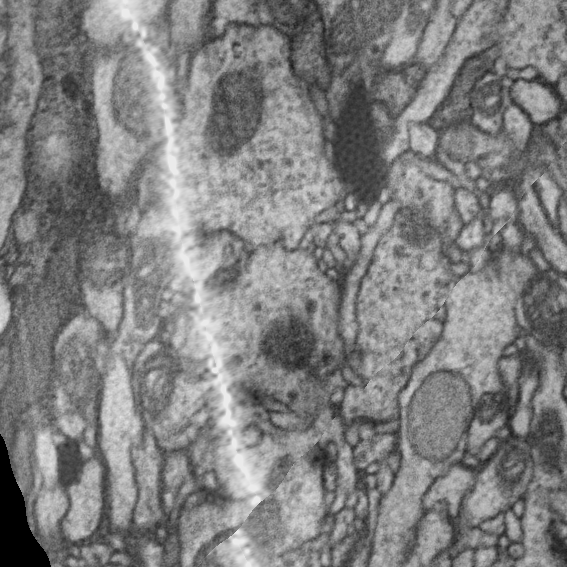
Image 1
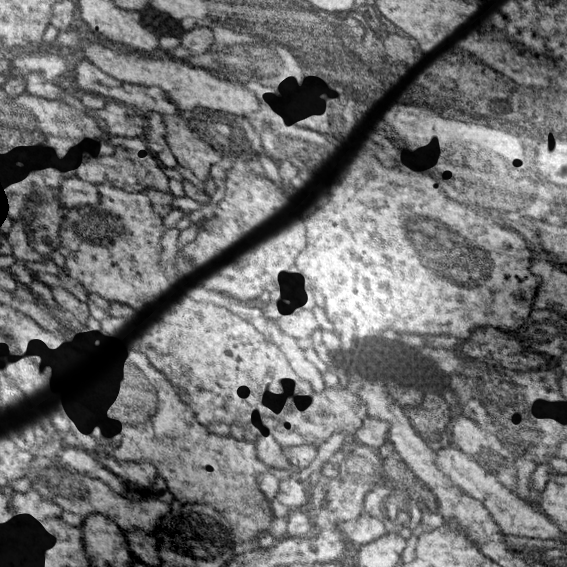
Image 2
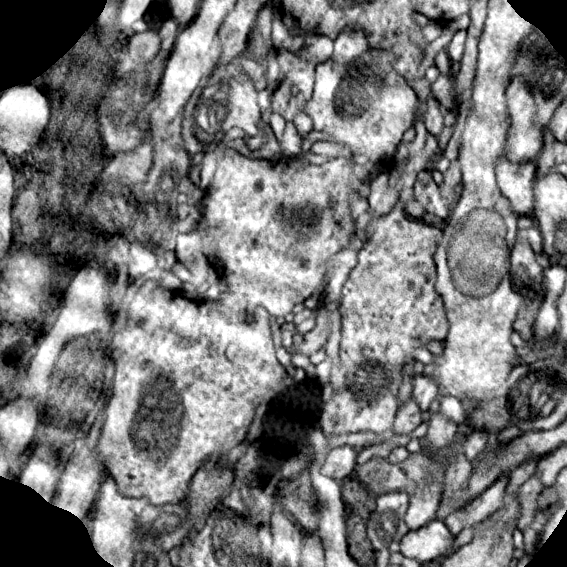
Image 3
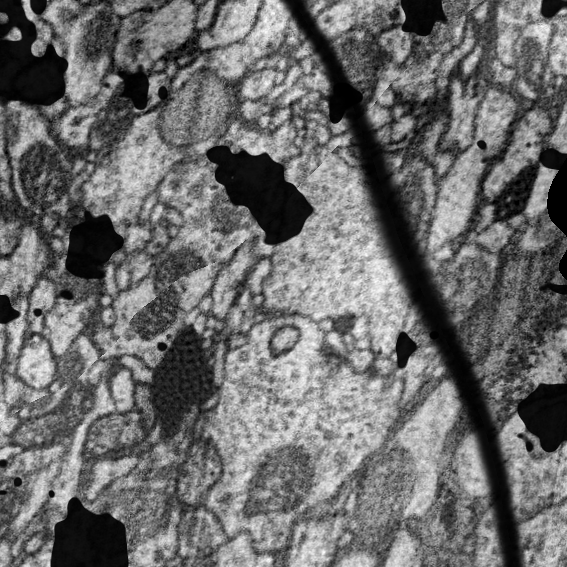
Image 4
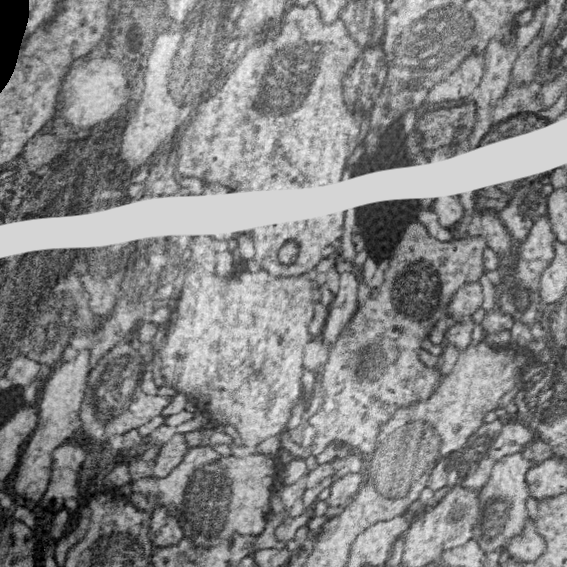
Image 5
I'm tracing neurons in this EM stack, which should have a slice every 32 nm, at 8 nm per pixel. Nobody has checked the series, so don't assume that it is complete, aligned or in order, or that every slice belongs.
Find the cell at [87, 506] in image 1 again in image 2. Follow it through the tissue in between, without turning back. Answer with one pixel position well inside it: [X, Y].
[121, 26]

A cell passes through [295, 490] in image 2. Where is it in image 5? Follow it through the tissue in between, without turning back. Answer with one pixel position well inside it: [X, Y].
[495, 322]

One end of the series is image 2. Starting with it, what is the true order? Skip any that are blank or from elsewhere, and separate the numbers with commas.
2, 1, 3, 5, 4

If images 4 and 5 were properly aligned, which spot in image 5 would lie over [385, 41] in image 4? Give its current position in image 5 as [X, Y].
[174, 535]

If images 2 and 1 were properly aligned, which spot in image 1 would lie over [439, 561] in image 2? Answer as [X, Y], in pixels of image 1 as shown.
[525, 42]

